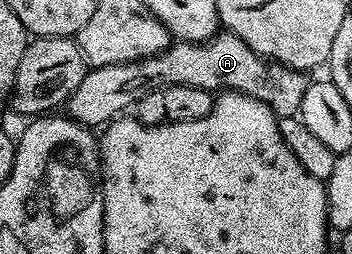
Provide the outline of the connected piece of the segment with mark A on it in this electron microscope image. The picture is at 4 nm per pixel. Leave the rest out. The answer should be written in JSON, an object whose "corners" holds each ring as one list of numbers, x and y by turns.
{"corners":[[228,31,218,32,208,41,174,40,161,53,131,63,111,63,111,67,89,69,83,83,73,89,67,102,68,116,80,125,101,127,118,115,132,110,143,95,164,85,186,85,210,91,232,91,259,99,277,117,295,117,301,112,310,78,302,70,259,56,243,39]]}

